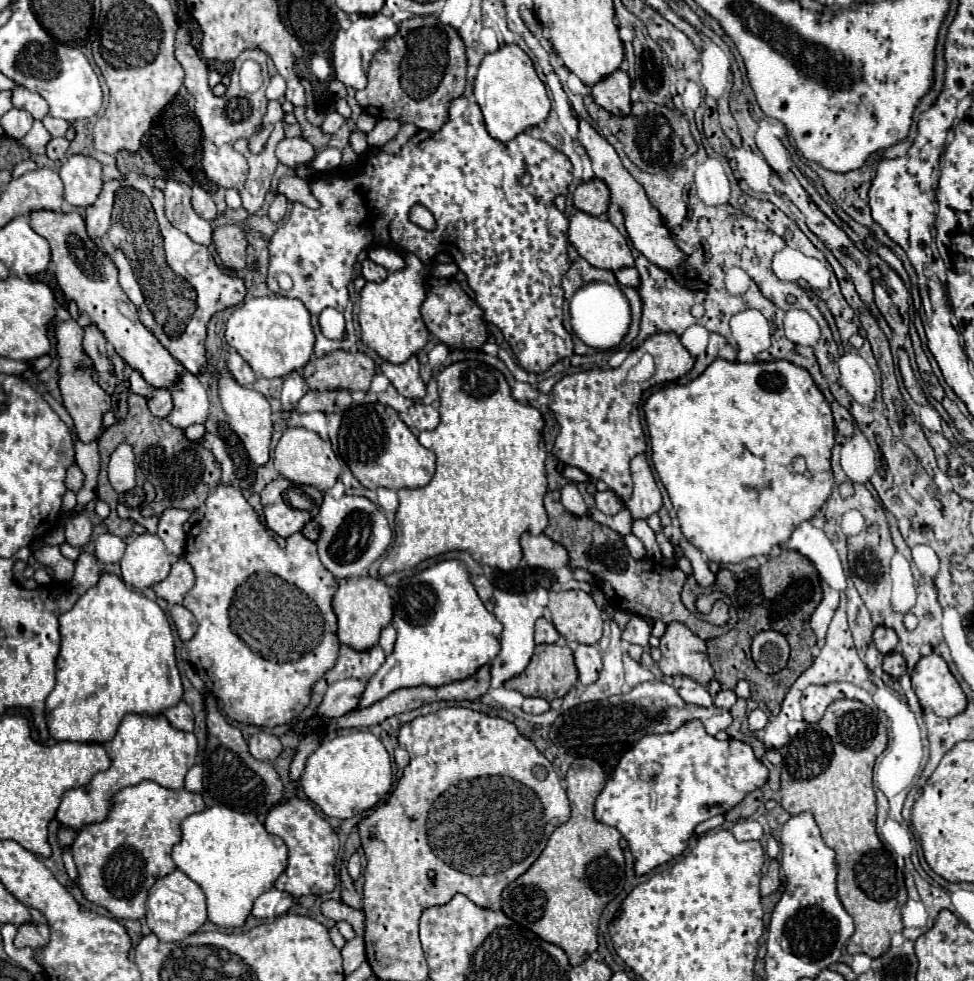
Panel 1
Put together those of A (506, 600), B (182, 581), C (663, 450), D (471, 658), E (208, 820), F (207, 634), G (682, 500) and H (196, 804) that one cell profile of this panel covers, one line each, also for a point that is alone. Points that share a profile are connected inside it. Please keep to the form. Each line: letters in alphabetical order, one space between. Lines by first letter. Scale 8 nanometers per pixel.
A
B
C G
D
E
F
H

